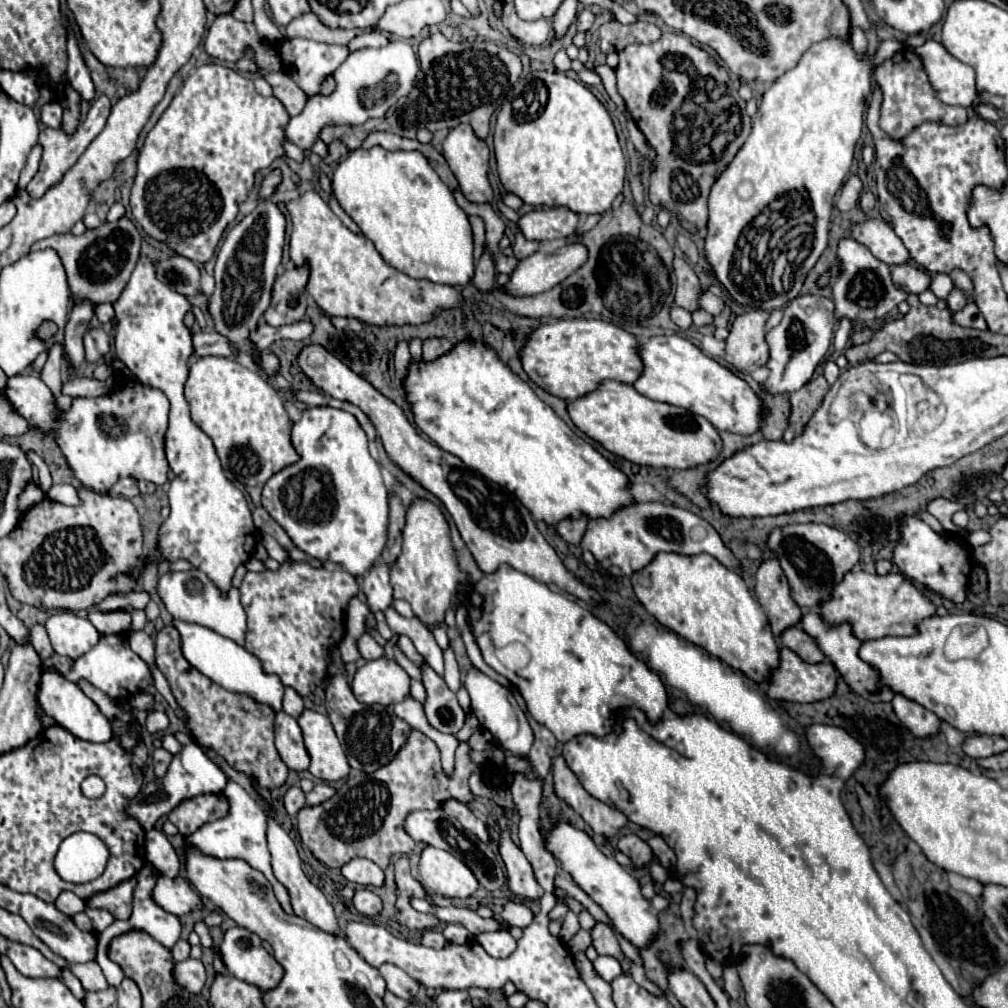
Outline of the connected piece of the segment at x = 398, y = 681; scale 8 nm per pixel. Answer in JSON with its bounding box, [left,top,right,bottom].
[351,657,409,705]

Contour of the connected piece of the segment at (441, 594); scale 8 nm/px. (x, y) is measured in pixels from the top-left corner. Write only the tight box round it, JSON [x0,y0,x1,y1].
[391,499,463,631]

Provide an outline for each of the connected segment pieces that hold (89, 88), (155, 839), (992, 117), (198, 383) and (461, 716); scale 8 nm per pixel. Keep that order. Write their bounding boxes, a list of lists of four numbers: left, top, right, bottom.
[[67,33,95,101],[145,829,179,877],[975,104,999,122],[185,357,301,487],[421,663,465,733]]

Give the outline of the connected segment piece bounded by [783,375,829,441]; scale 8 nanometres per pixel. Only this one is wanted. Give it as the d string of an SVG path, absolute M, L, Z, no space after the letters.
M817 375L803 389L799 389L799 391L789 395L791 415L789 415L789 425L787 425L785 433L783 433L785 441L791 441L793 437L797 437L803 431L805 423L817 411L817 407L821 405L821 401L823 401L827 391L829 391L829 385L827 385L825 377Z

